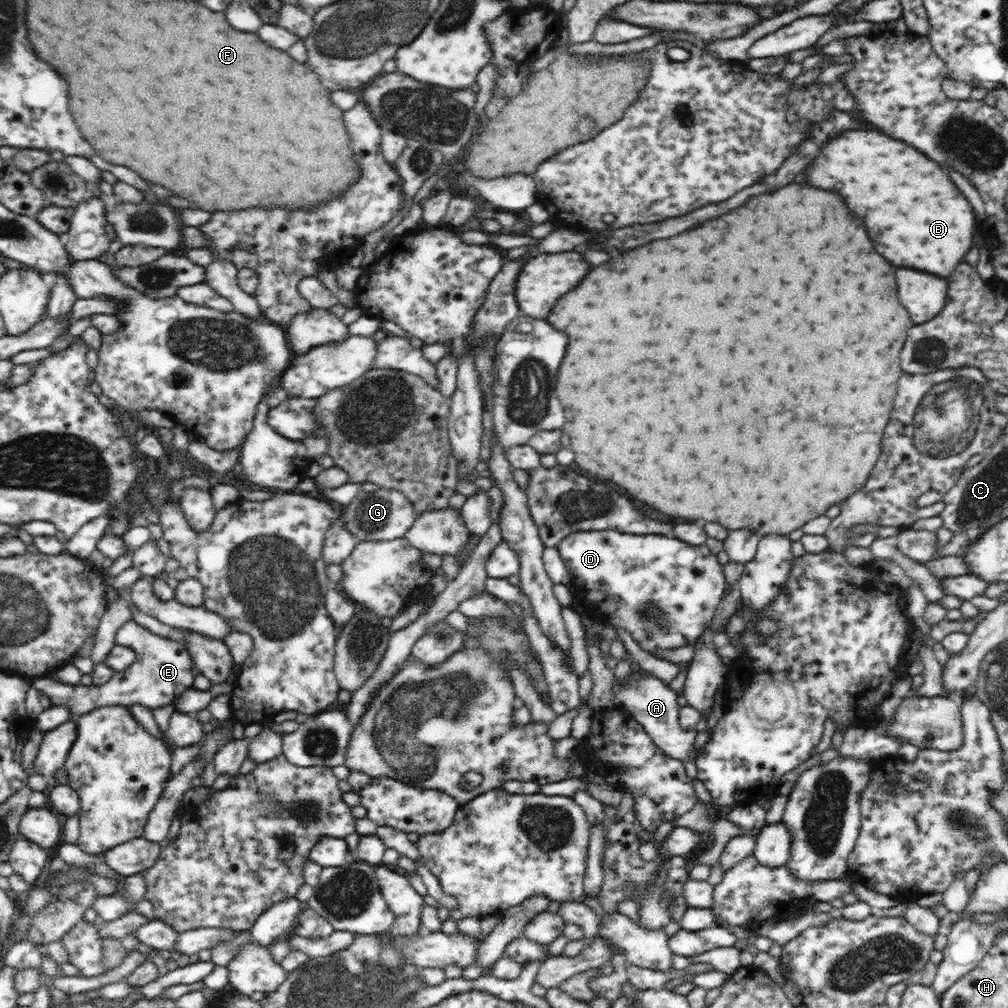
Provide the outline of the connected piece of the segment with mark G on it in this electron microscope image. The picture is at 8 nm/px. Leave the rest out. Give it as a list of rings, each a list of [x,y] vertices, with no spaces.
[[[387,488],[374,492],[360,491],[351,503],[345,506],[341,514],[344,517],[346,529],[352,531],[358,541],[365,541],[368,538],[387,541],[404,537],[418,515],[414,513],[414,504],[410,503],[408,495],[404,495],[400,489]]]

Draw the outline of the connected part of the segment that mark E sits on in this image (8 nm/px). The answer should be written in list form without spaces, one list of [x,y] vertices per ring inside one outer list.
[[[134,620],[117,631],[115,642],[134,650],[136,658],[126,670],[115,672],[105,684],[71,686],[50,675],[40,675],[30,678],[31,686],[48,695],[52,706],[68,707],[72,717],[106,705],[130,708],[137,704],[150,709],[173,705],[186,690],[193,689],[194,680],[200,671],[194,666],[194,659],[190,657],[188,649],[180,642],[152,634]]]

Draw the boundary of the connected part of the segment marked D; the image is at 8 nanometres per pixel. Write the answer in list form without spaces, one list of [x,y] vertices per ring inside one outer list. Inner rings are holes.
[[[605,530],[600,532],[576,532],[566,539],[561,540],[556,545],[558,551],[560,551],[560,557],[564,561],[564,565],[568,570],[571,581],[569,583],[570,592],[574,597],[574,607],[576,612],[581,614],[582,612],[588,612],[596,619],[602,620],[606,625],[610,625],[614,629],[616,627],[624,627],[632,634],[634,641],[638,642],[641,649],[656,656],[655,652],[661,649],[674,649],[680,648],[680,646],[688,646],[695,643],[706,630],[709,629],[712,622],[712,618],[716,612],[716,607],[722,601],[725,596],[724,586],[727,586],[727,581],[724,580],[723,566],[718,564],[716,556],[710,554],[710,550],[706,546],[694,546],[686,543],[685,540],[678,539],[678,537],[672,536],[672,538],[666,538],[666,536],[636,536],[636,534],[621,533],[616,530]],[[647,605],[654,605],[658,607],[662,613],[662,620],[650,620],[648,617],[642,617],[643,608]]]

